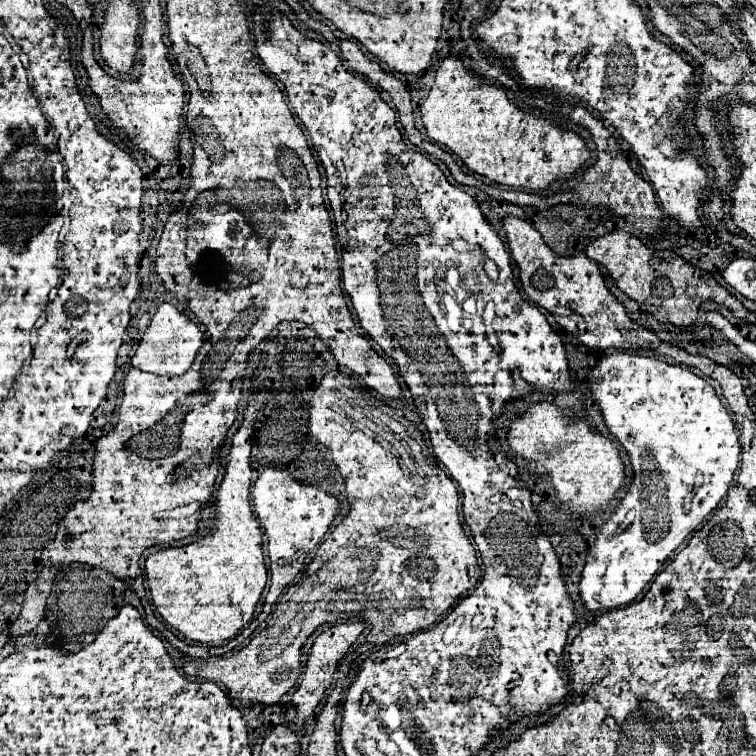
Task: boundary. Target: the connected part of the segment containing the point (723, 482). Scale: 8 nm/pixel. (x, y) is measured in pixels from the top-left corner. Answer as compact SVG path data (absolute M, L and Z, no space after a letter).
M612 353L588 373L592 397L602 411L608 431L626 449L632 471L636 471L636 531L630 531L632 501L628 493L604 523L598 539L586 557L580 579L580 597L590 611L608 611L632 603L646 583L662 569L664 561L674 553L684 539L718 507L730 489L730 481L738 467L740 443L734 421L716 397L712 385L680 365L670 365L644 355Z

